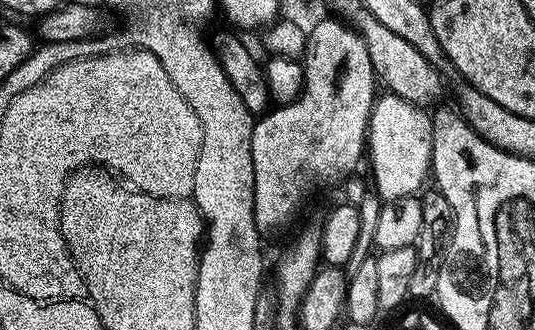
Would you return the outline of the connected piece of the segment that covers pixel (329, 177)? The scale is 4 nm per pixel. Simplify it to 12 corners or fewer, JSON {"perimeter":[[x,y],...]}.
{"perimeter":[[341,19],[309,30],[302,92],[252,131],[254,218],[282,233],[355,176],[376,78]]}

